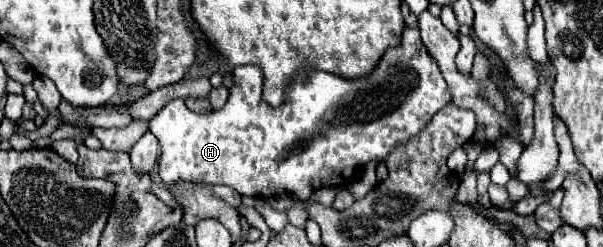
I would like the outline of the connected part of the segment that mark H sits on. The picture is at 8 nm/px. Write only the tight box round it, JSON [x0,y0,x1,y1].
[150,24,450,200]

